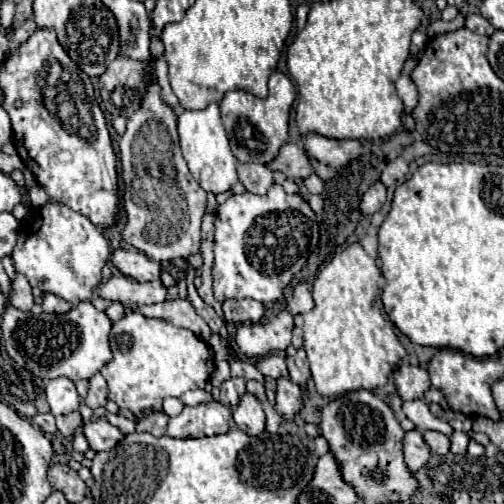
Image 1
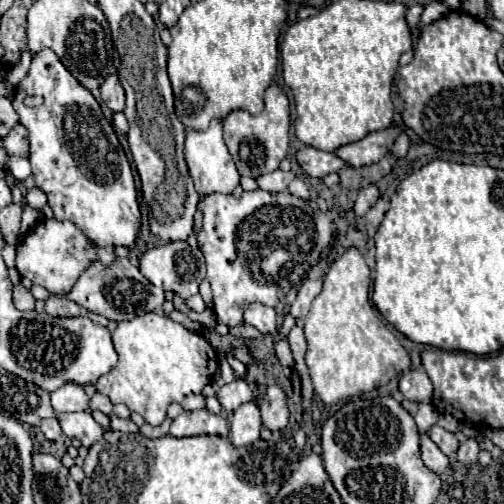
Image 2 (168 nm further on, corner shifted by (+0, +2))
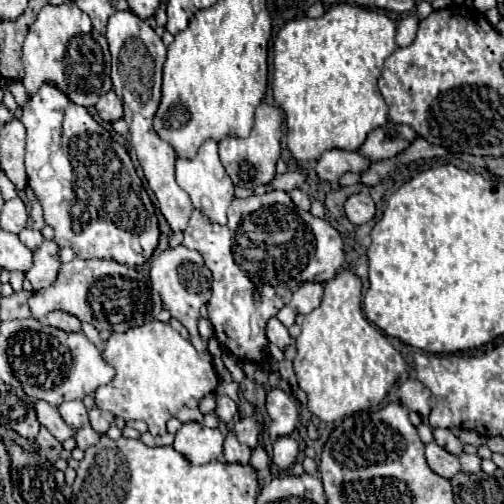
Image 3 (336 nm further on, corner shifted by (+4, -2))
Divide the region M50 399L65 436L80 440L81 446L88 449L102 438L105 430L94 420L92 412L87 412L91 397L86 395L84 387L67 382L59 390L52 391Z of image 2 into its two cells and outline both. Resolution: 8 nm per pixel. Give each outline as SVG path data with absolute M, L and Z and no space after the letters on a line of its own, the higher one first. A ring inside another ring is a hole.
M67 382L59 390L50 393L51 405L56 413L72 413L90 409L91 397L86 395L84 387Z
M92 412L57 413L57 419L65 436L80 440L81 446L88 449L94 442L99 441L105 433L102 426L99 426L92 417Z

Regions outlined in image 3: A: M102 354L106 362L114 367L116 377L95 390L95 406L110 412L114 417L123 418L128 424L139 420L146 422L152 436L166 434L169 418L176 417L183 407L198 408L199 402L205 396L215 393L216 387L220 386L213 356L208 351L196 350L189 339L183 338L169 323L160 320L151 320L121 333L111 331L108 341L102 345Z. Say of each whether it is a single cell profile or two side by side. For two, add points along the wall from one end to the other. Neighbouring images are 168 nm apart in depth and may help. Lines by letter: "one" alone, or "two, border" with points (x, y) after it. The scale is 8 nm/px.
A: one

